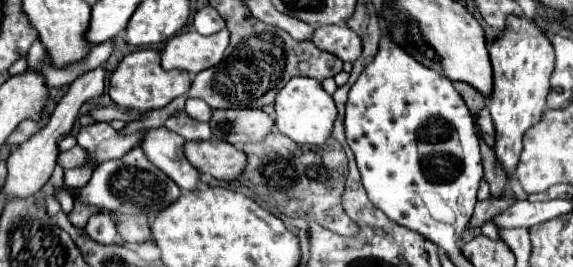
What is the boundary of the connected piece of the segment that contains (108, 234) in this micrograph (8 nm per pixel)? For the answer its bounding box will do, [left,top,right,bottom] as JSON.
[84,213,118,245]

